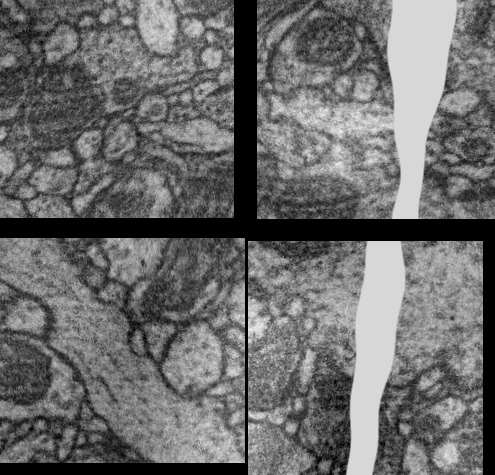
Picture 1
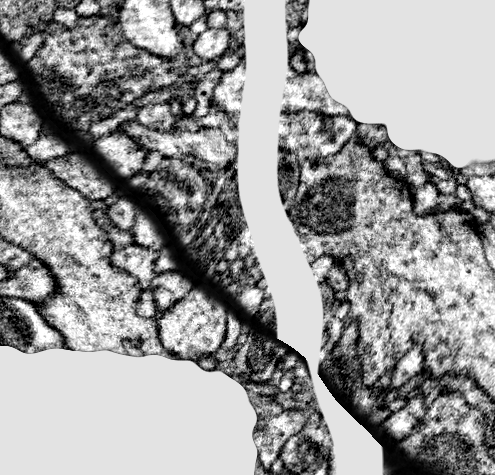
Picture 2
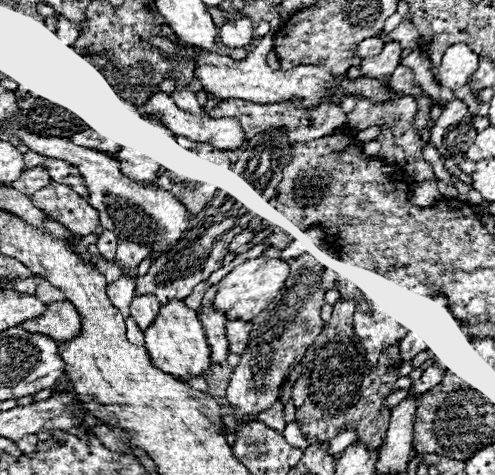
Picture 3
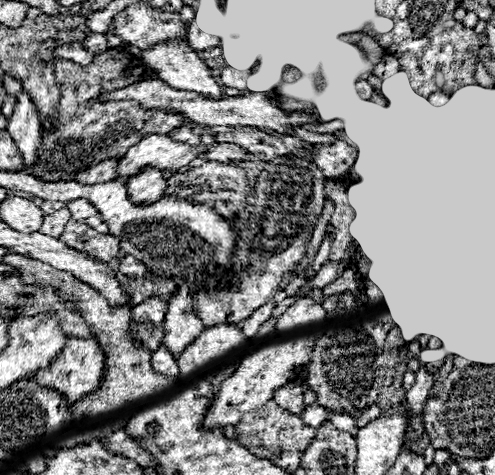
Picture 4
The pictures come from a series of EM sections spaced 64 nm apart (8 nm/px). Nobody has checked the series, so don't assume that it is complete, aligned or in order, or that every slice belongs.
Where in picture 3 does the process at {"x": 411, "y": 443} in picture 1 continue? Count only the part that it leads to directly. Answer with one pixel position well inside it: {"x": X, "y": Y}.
{"x": 395, "y": 452}

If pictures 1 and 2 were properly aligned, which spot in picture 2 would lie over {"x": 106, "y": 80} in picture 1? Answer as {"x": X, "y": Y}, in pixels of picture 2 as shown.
{"x": 85, "y": 77}

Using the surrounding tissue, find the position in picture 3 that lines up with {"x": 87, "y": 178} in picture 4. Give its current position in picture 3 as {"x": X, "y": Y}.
{"x": 78, "y": 136}

